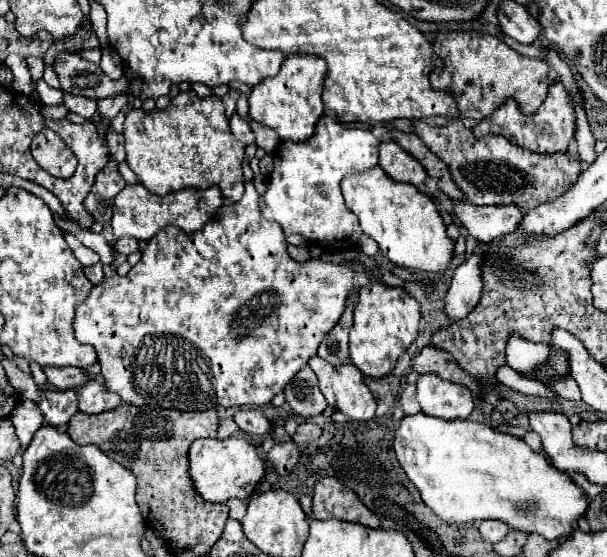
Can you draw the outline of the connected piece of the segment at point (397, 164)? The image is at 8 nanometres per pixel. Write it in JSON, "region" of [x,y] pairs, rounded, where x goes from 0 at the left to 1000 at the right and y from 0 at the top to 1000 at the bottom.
{"region":[[[631,253],[624,260],[624,296],[644,321],[677,329],[684,336],[694,336],[703,321],[697,296],[671,278],[671,271],[664,271],[651,253]]]}

